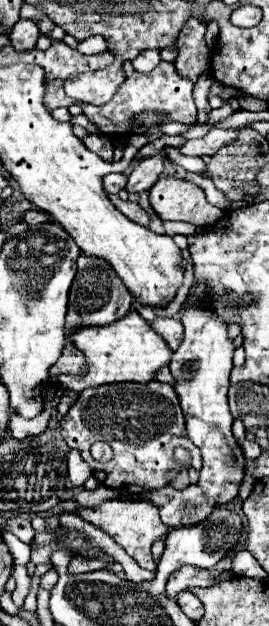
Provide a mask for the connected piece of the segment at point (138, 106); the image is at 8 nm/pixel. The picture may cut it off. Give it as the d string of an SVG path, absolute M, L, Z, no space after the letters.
M124 62L124 70L128 80L120 86L118 94L104 106L94 106L94 104L84 104L84 116L98 126L100 134L106 134L110 138L124 138L132 134L134 122L138 116L146 110L162 112L164 120L162 124L168 122L184 122L184 124L196 124L196 106L192 98L192 82L184 80L178 76L176 68L172 62L160 62L152 72L142 74L136 72L132 62Z

